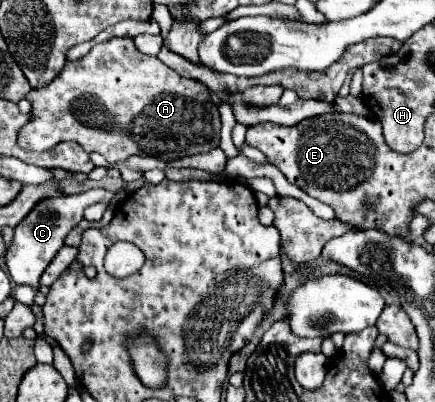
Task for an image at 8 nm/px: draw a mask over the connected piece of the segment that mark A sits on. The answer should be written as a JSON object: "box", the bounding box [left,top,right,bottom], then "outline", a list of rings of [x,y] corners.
{"box":[18,38,220,162],"outline":[[[112,38],[96,44],[90,54],[76,62],[66,60],[62,72],[48,86],[30,90],[26,98],[32,102],[34,120],[20,130],[18,144],[32,152],[44,152],[58,142],[72,140],[86,152],[102,154],[108,162],[120,162],[128,156],[176,160],[182,156],[210,152],[220,144],[220,116],[218,108],[210,102],[206,86],[196,80],[182,78],[156,56],[142,54],[134,46],[132,38]]]}

